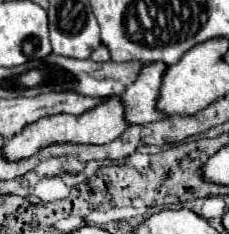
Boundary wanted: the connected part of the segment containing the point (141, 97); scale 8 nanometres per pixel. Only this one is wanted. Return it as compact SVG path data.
M162 62L144 64L138 78L124 90L120 102L124 106L124 120L128 124L148 124L162 118L162 114L156 112L154 104L164 70L166 64Z

